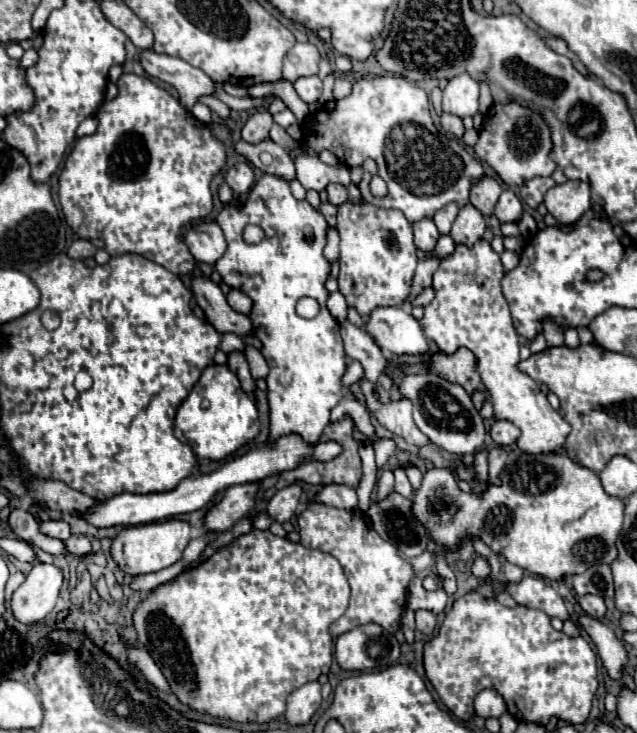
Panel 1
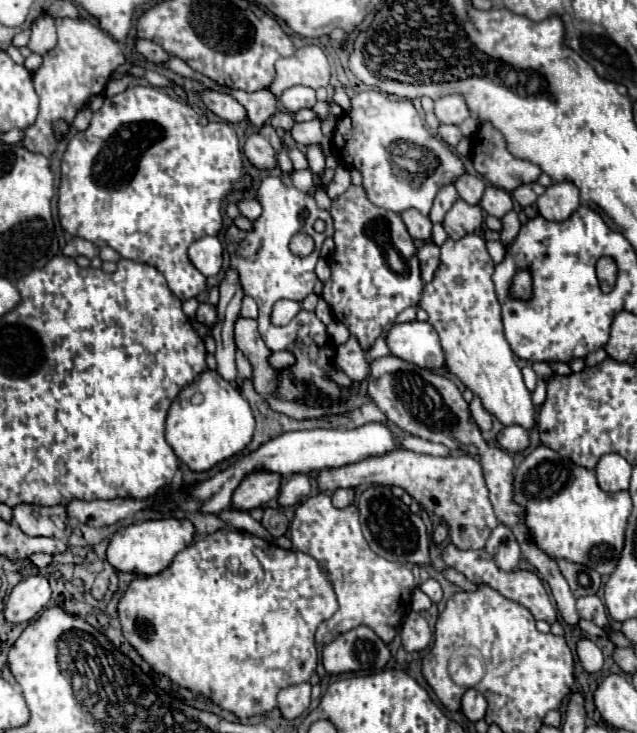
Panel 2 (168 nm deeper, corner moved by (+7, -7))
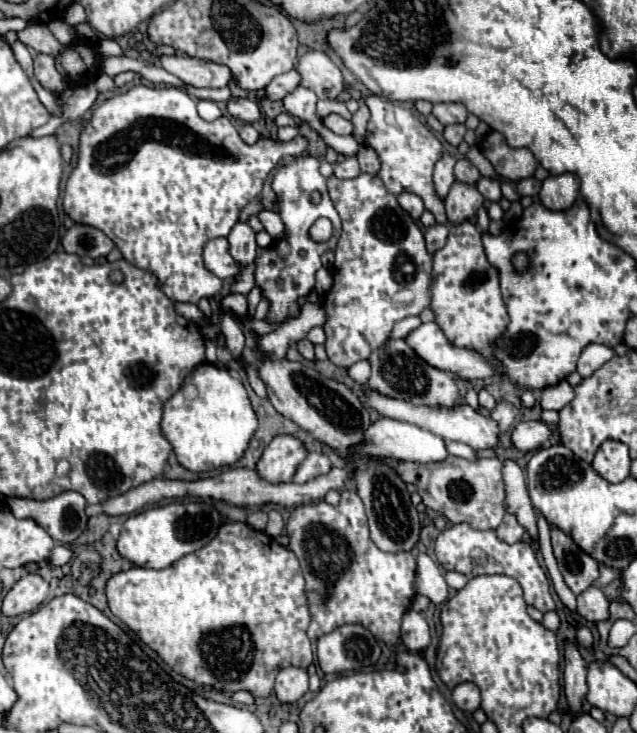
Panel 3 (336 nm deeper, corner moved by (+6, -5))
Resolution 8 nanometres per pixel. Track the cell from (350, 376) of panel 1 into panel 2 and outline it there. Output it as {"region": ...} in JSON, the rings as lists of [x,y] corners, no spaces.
{"region":[[[353,338],[347,340],[345,344],[337,346],[335,364],[357,384],[369,374],[369,364],[363,358],[363,348]]]}

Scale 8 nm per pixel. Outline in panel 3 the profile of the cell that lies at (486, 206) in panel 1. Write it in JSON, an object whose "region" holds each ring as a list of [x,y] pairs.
{"region":[[[460,158],[454,166],[454,176],[458,182],[466,182],[466,184],[476,184],[480,178],[480,172],[470,164],[468,158]]]}

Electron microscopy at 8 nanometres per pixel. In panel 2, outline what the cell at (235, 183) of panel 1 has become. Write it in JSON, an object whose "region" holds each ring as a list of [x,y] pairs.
{"region":[[[241,200],[241,202],[237,202],[237,206],[239,206],[239,212],[241,212],[245,218],[249,218],[249,220],[255,220],[255,218],[261,214],[261,206],[259,206],[257,200],[249,200],[249,204],[245,204],[245,202]]]}

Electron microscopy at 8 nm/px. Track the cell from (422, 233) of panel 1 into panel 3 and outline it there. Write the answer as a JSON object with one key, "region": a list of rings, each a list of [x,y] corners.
{"region":[[[402,190],[402,192],[398,194],[398,204],[400,204],[414,220],[418,220],[418,218],[422,216],[422,212],[424,212],[422,198],[416,196],[414,192],[408,192],[408,190]]]}

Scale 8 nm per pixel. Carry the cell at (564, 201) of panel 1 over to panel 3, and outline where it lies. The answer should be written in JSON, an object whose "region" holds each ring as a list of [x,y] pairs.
{"region":[[[560,174],[560,176],[548,176],[542,182],[540,200],[548,210],[566,210],[566,206],[572,206],[578,198],[578,180],[574,174]]]}

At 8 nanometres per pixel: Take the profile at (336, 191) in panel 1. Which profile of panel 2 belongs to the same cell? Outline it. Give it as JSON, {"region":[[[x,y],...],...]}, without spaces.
{"region":[[[337,166],[335,178],[331,180],[331,184],[327,186],[327,194],[331,200],[337,200],[347,188],[351,186],[351,178],[349,178],[349,170],[345,166]]]}

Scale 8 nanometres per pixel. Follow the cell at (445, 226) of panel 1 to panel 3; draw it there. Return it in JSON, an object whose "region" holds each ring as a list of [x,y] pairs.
{"region":[[[448,152],[442,154],[442,158],[436,162],[434,184],[436,184],[436,194],[440,198],[444,198],[448,194],[450,186],[454,184],[454,164],[456,164],[456,160]]]}

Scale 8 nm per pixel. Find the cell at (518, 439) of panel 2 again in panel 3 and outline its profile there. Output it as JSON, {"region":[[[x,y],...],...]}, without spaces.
{"region":[[[520,422],[512,434],[512,442],[518,450],[530,452],[550,440],[554,430],[546,422]]]}

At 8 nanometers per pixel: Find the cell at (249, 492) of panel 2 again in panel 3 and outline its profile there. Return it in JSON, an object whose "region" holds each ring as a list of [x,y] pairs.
{"region":[[[292,434],[276,436],[264,450],[256,470],[268,482],[288,482],[306,458],[306,446]]]}

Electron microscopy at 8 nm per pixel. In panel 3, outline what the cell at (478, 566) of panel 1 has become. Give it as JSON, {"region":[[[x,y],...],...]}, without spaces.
{"region":[[[462,522],[462,524],[454,524],[440,532],[440,536],[436,538],[436,558],[446,572],[460,572],[468,580],[474,576],[480,576],[480,574],[512,576],[520,582],[520,586],[524,590],[526,604],[538,608],[540,612],[554,610],[548,576],[546,576],[544,568],[540,566],[536,552],[532,550],[532,546],[528,542],[520,540],[514,544],[506,544],[504,540],[500,540],[496,536],[496,530],[476,530],[470,524]]]}

